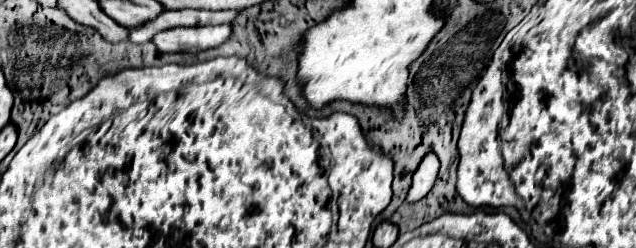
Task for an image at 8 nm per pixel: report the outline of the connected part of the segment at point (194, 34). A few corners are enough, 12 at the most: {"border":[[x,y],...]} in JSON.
{"border":[[229,25],[173,27],[157,33],[161,51],[199,53],[221,45]]}

